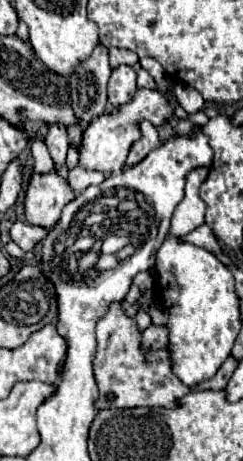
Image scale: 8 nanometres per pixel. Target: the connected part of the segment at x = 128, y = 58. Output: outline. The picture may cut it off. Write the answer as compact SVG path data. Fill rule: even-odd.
M110 47L108 49L108 57L110 57L110 67L118 67L118 65L134 65L138 61L138 55L126 49L118 49L118 47Z

